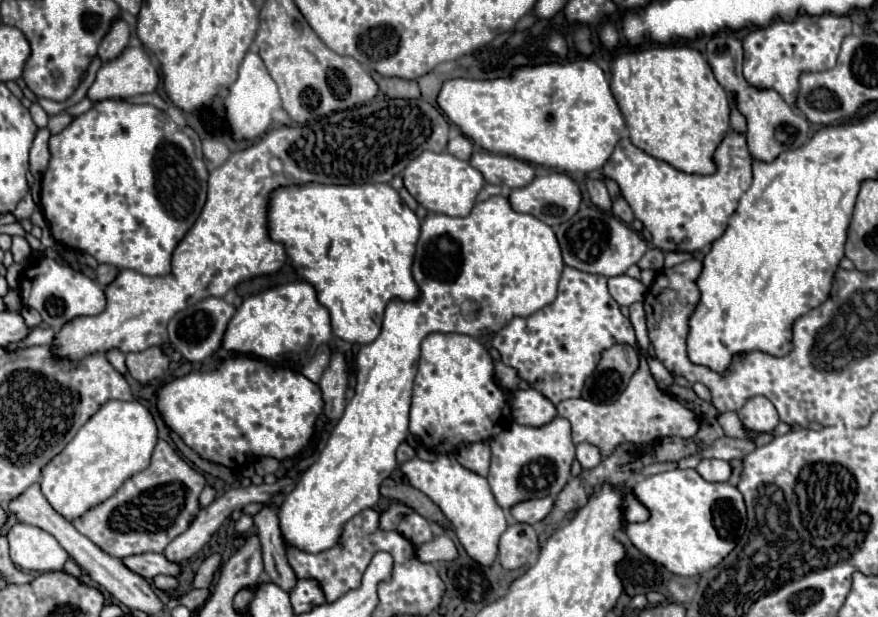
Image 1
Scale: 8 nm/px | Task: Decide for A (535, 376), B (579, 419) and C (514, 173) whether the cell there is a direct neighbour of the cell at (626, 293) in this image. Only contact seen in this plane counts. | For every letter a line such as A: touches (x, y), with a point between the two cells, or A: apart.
A: touches (611, 294)
B: touches (634, 302)
C: apart

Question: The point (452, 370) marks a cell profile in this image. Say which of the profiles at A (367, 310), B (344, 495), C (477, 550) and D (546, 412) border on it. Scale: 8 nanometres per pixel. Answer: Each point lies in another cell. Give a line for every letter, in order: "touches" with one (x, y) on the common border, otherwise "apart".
A: apart
B: touches (417, 365)
C: touches (444, 452)
D: touches (510, 406)

